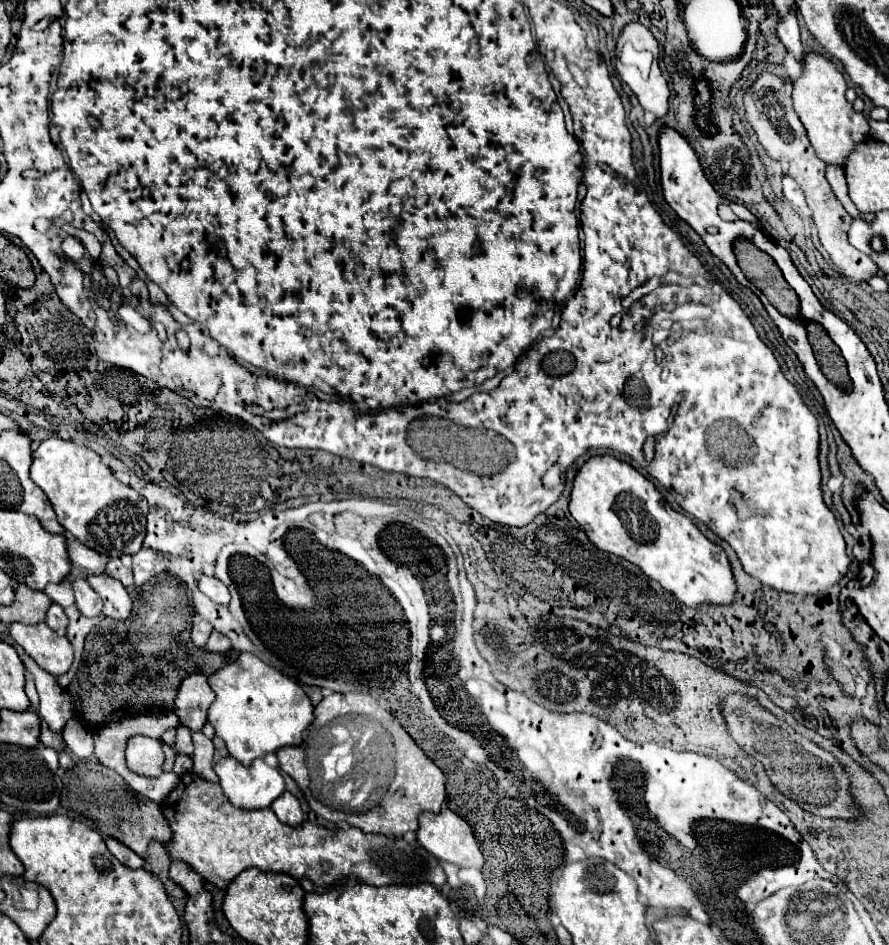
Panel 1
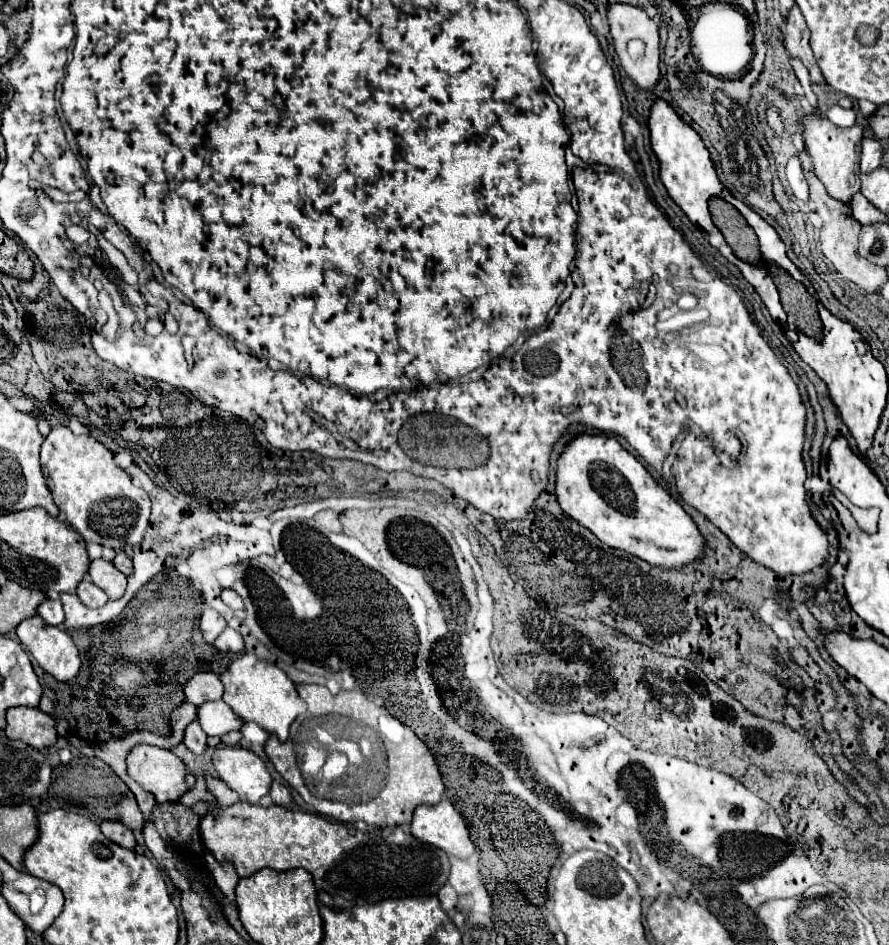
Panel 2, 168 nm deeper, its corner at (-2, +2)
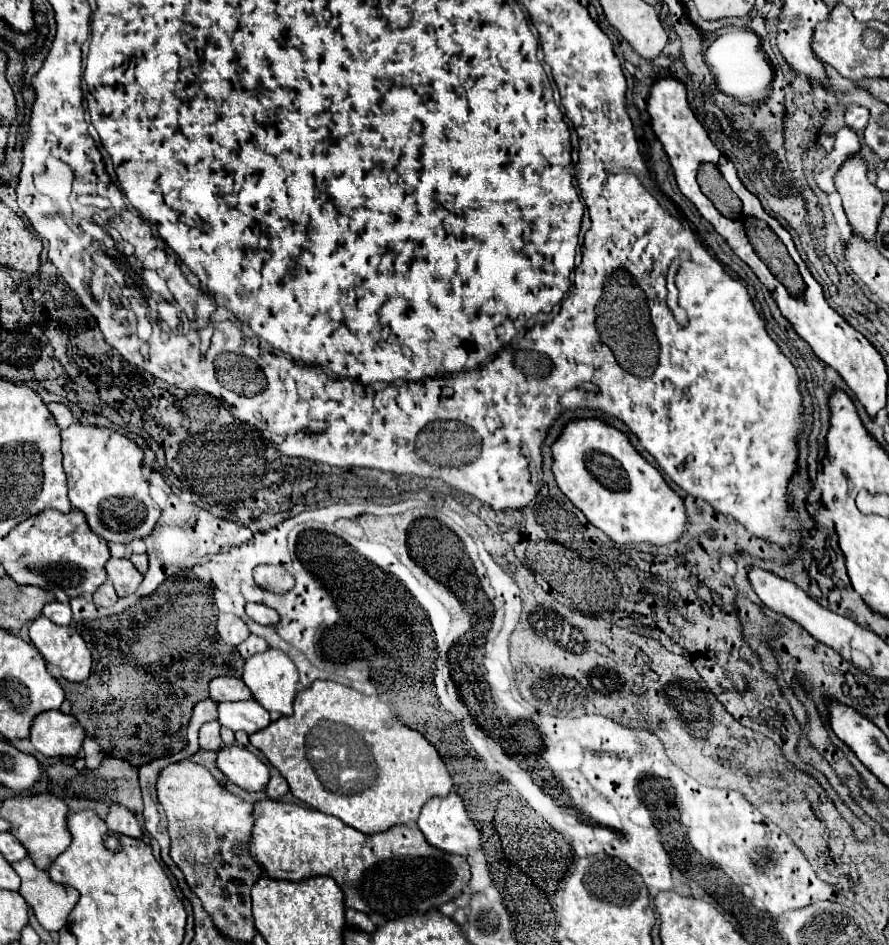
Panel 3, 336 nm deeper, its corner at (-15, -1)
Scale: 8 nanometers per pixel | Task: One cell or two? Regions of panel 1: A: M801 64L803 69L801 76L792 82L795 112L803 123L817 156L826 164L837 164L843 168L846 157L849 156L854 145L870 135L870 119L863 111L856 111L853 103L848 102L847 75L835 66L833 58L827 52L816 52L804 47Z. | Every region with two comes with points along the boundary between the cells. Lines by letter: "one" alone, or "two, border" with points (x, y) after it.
A: one

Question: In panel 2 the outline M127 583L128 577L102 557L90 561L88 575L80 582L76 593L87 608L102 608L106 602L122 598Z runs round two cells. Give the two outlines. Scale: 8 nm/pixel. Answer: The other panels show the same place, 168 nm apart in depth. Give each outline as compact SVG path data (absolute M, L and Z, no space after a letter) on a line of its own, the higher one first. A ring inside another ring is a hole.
M103 557L90 561L87 576L107 594L109 601L122 598L128 583L128 577L117 570L113 562Z
M88 576L80 582L76 593L83 605L91 609L102 608L109 601L107 594L99 586L96 586Z

